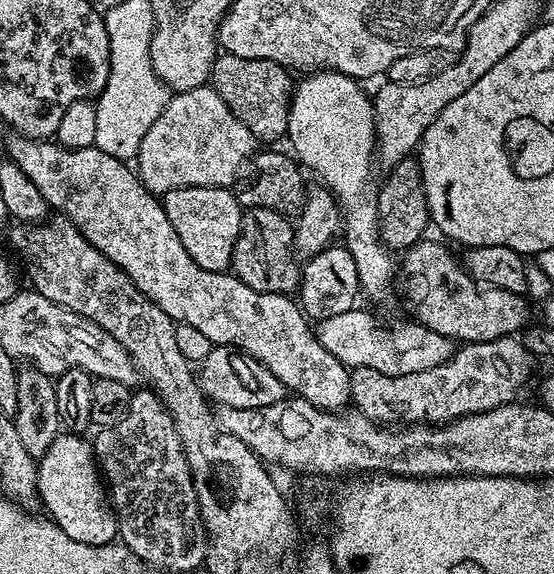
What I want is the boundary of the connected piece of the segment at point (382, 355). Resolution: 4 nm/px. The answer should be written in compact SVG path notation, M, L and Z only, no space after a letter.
M356 306L345 314L336 314L333 318L318 321L317 335L321 346L333 354L348 370L352 368L368 368L377 370L390 376L401 374L417 374L421 370L433 370L433 366L441 366L450 356L457 351L456 341L445 334L437 334L437 330L429 330L424 324L410 322L411 324L378 324L367 312L362 312L362 307Z

